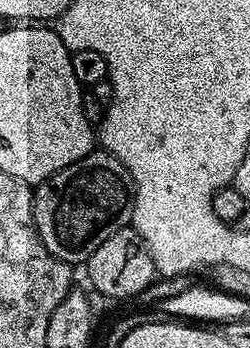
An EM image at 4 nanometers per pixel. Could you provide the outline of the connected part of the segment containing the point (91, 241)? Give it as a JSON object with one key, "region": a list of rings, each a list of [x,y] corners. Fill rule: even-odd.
{"region":[[[109,155],[101,156],[84,157],[52,174],[34,189],[34,227],[38,230],[38,237],[57,261],[66,261],[71,267],[77,266],[77,261],[78,264],[87,261],[108,235],[116,235],[116,231],[127,228],[132,221],[134,180],[119,161]]]}

